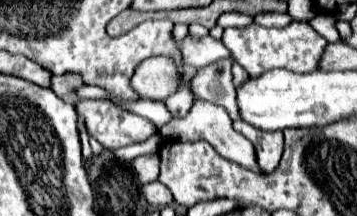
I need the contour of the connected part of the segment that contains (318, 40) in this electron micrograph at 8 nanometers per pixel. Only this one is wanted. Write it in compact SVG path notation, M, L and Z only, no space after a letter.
M293 21L283 29L265 29L257 23L251 23L245 29L225 29L221 41L229 49L231 57L249 73L249 77L257 77L277 67L297 73L315 71L327 45L327 41L309 23L303 21Z

